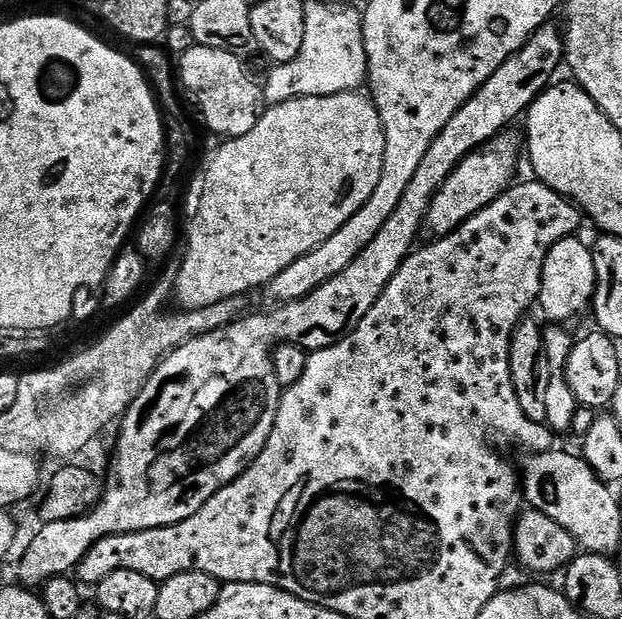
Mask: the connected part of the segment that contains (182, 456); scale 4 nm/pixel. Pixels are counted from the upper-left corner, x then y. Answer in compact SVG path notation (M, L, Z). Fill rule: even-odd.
M553 23L540 25L539 28L523 43L515 55L479 87L479 91L455 115L451 115L451 123L439 131L435 143L423 155L419 167L407 191L403 191L403 199L399 199L399 207L391 211L387 223L383 223L383 231L335 279L327 279L311 295L298 301L287 301L278 304L278 309L270 313L257 313L254 317L242 316L230 325L222 325L219 331L211 331L207 335L199 335L179 348L168 353L158 364L157 369L147 379L147 383L139 391L139 395L129 404L129 410L120 418L121 430L117 433L117 450L113 453L113 462L109 465L109 474L103 477L101 502L89 513L70 521L59 523L44 522L41 530L29 541L25 554L21 557L20 584L25 587L40 587L53 577L64 577L72 574L81 560L91 551L99 539L119 533L138 533L148 529L158 529L164 525L174 525L199 511L207 499L211 499L223 487L227 487L251 462L263 451L271 431L275 427L277 408L281 402L283 388L276 379L273 366L273 354L280 345L297 345L306 351L326 349L342 341L359 323L363 323L363 315L375 307L379 295L387 287L387 283L399 271L406 257L413 252L417 231L423 227L426 211L439 187L455 171L457 164L476 149L493 140L510 128L509 125L517 116L528 110L529 104L538 97L545 88L558 76L557 68L562 68L565 59L565 39L560 28Z

